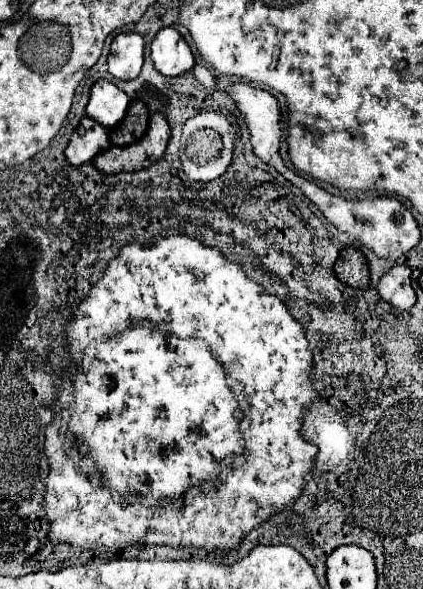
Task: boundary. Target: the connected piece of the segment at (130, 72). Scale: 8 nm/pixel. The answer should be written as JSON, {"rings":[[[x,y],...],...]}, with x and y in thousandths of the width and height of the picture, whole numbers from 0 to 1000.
{"rings":[[[286,56],[267,66],[253,114],[272,134],[319,134],[338,110],[338,63],[329,56]]]}

